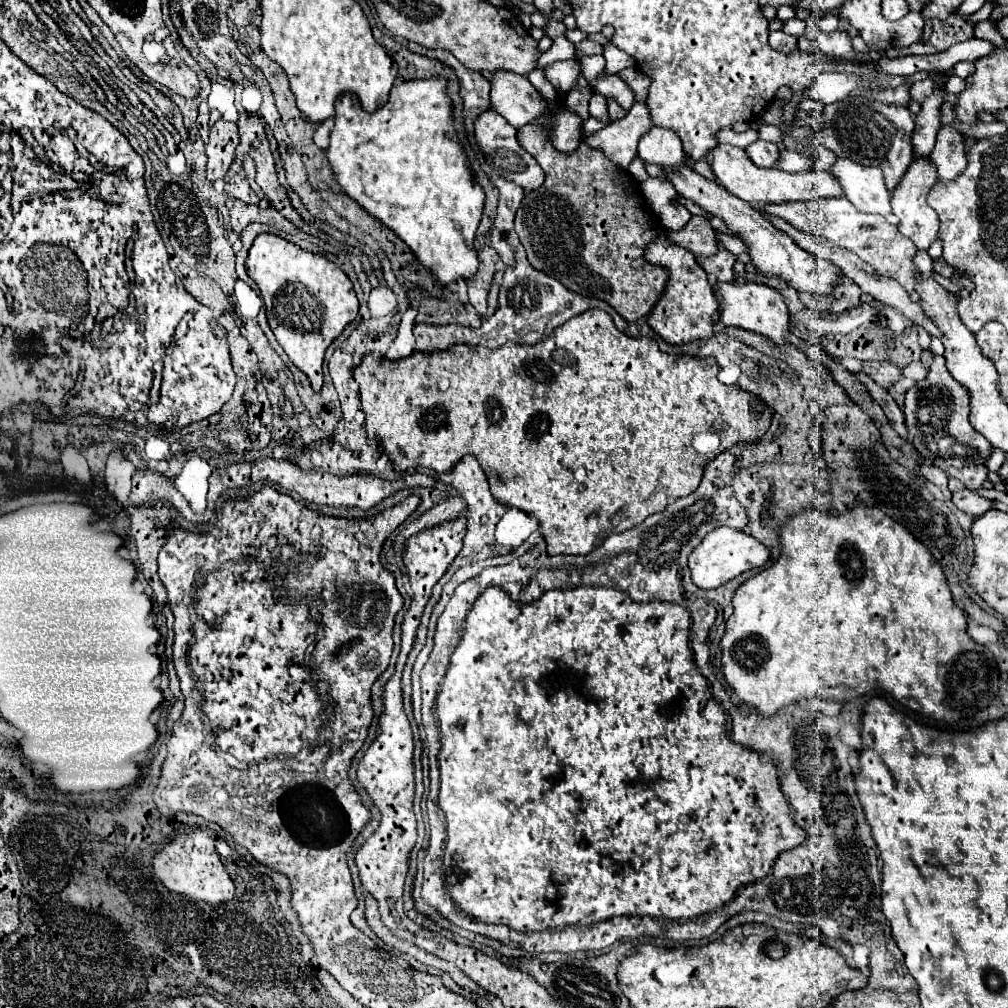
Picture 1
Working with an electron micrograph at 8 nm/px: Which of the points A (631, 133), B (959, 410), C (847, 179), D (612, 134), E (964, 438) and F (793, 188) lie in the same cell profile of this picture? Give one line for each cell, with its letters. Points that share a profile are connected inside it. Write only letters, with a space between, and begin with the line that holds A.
A D
B E
C
F

